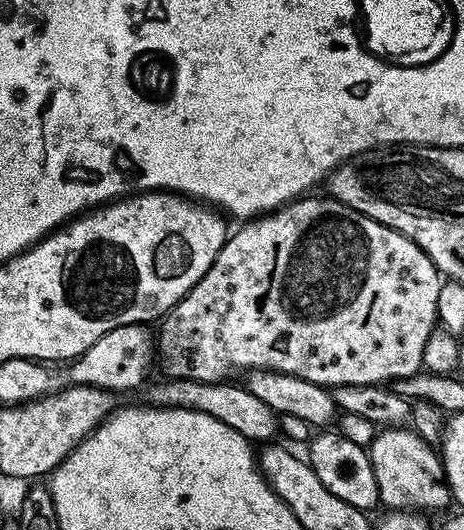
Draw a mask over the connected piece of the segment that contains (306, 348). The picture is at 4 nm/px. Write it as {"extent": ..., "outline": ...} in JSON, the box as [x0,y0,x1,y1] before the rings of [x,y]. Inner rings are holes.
{"extent":[155,196,443,388],"outline":[[[302,196],[294,201],[286,202],[284,206],[280,206],[277,210],[271,210],[268,214],[262,214],[252,220],[246,221],[237,231],[230,233],[226,237],[223,248],[219,252],[219,256],[215,256],[215,260],[211,264],[211,268],[207,268],[207,272],[203,276],[203,280],[199,280],[199,284],[195,284],[195,288],[191,288],[191,292],[187,292],[187,296],[183,296],[183,300],[179,300],[179,304],[175,304],[175,308],[171,308],[165,313],[165,317],[160,319],[159,325],[155,330],[156,337],[156,365],[162,370],[165,378],[182,378],[183,380],[199,380],[200,382],[224,382],[227,374],[225,370],[242,370],[248,372],[250,370],[278,370],[284,374],[291,376],[299,376],[303,380],[311,380],[315,384],[326,388],[334,388],[345,385],[373,385],[380,386],[393,382],[396,378],[409,377],[416,374],[422,369],[424,360],[424,349],[427,346],[428,338],[433,334],[437,321],[437,305],[439,304],[439,288],[443,281],[442,275],[439,273],[437,266],[422,250],[416,246],[411,239],[403,236],[398,230],[393,230],[389,226],[379,224],[375,220],[371,220],[367,216],[357,214],[351,208],[347,208],[342,202],[337,201],[332,196],[324,196],[325,198],[309,198],[313,196]]]}

